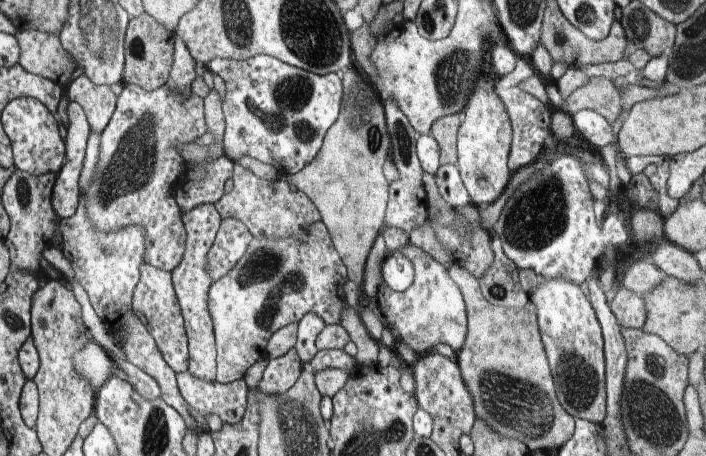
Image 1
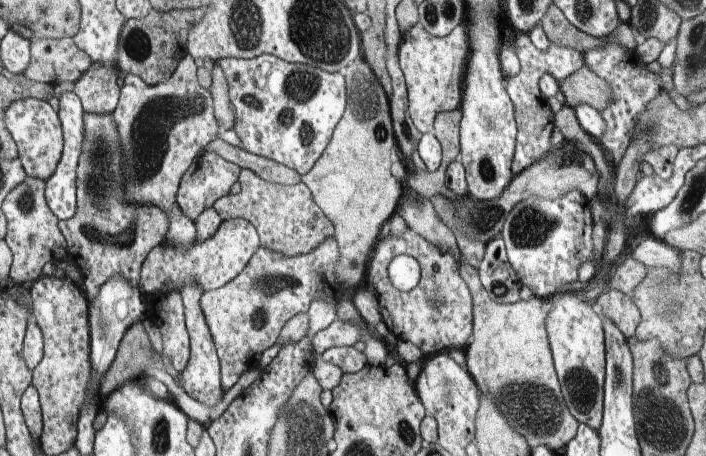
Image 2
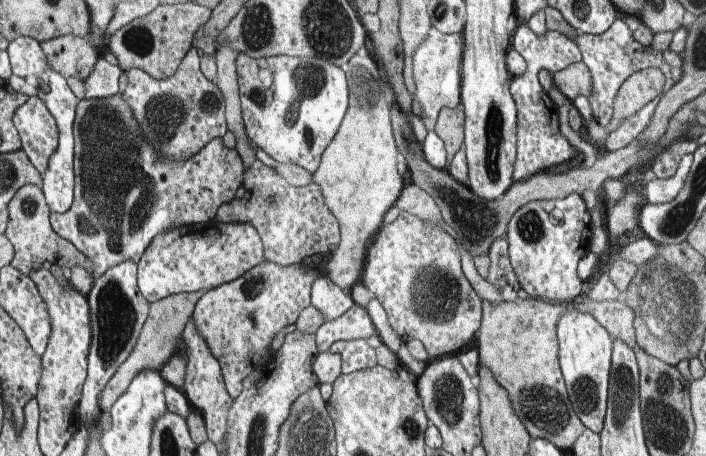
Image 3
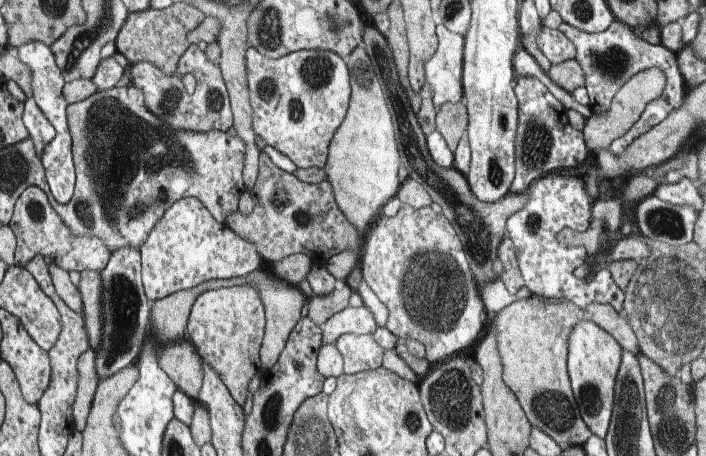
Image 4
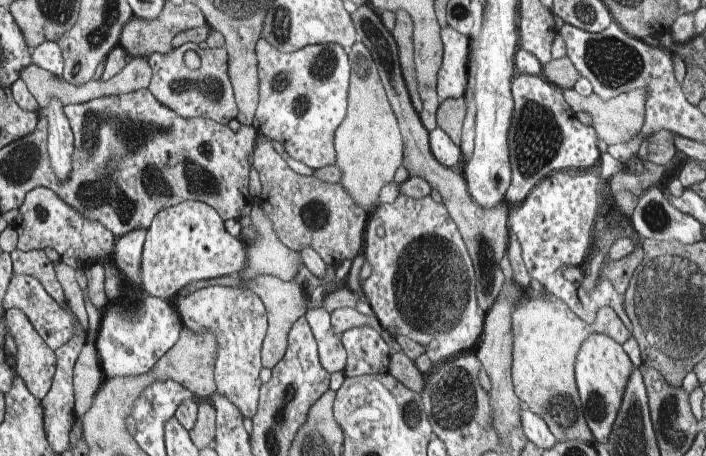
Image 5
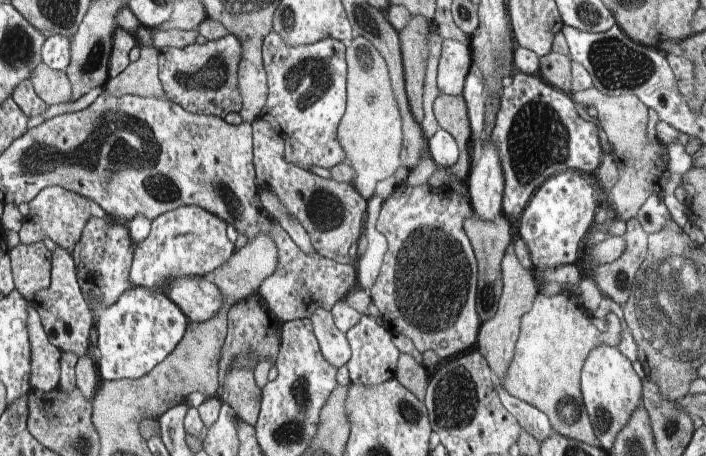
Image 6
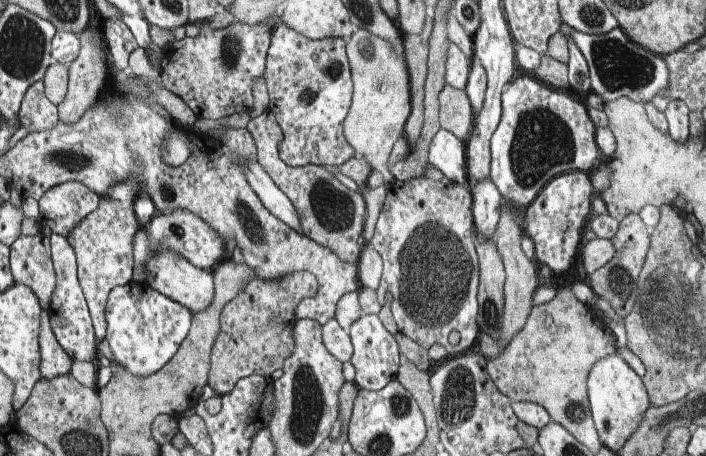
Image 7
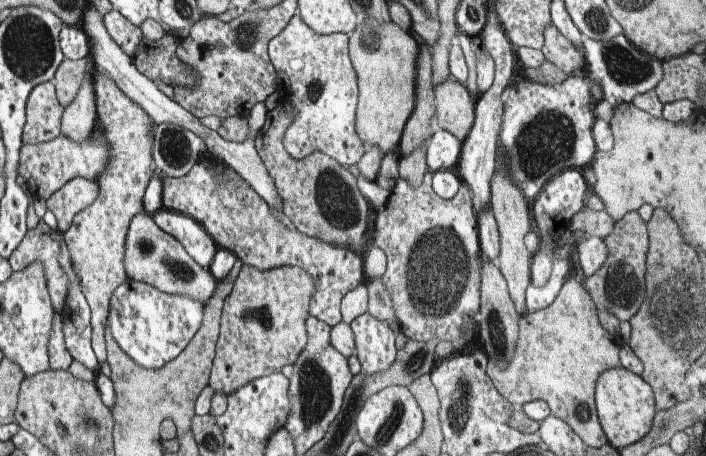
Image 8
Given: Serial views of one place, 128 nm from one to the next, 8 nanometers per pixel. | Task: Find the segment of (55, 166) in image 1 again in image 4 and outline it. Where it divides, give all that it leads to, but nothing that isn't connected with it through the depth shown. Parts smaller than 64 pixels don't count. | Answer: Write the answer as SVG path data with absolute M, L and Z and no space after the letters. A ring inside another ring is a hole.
M33 97L27 98L26 102L23 103L26 105L23 124L27 126L36 153L40 153L40 156L42 156L42 152L46 150L48 144L55 139L55 128L48 121L46 114L39 108Z

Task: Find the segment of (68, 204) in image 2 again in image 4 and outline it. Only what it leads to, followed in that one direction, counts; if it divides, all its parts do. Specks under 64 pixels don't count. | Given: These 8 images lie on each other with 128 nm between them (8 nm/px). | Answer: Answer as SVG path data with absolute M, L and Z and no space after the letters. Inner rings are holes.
M32 42L24 44L24 47L16 49L18 58L22 64L26 64L32 70L32 97L43 113L46 114L48 121L55 128L55 139L48 144L46 150L42 152L44 169L47 170L47 180L50 192L56 203L65 205L72 199L75 190L75 165L73 162L73 143L68 118L68 102L64 98L63 88L66 86L66 78L63 72L56 65L52 50L44 42Z

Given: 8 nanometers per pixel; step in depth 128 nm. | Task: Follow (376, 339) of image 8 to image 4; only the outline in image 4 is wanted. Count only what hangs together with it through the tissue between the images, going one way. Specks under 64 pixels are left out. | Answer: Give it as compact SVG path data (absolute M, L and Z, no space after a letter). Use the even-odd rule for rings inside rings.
M346 334L340 336L334 346L342 354L343 373L346 375L382 367L384 349L373 335Z

